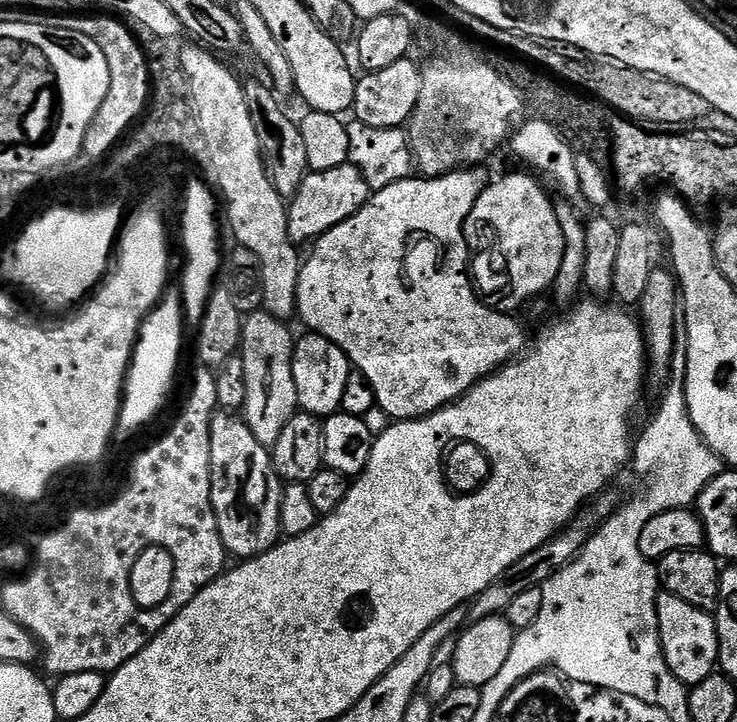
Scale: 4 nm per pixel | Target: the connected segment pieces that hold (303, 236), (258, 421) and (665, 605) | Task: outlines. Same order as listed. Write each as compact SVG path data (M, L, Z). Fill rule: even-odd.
M352 163L334 170L309 171L288 204L288 233L297 246L315 242L334 226L346 222L362 205L367 204L370 189L366 178Z
M263 310L249 312L243 317L244 329L240 331L238 356L244 360L246 402L242 409L254 438L265 446L271 446L282 438L286 422L298 411L298 390L294 390L292 369L292 345L294 335L283 320L274 319Z
M661 591L656 597L656 613L660 627L660 645L666 658L666 666L685 686L702 682L717 671L720 659L720 643L716 629L716 617L711 612L698 610L690 602L682 602L674 594Z

